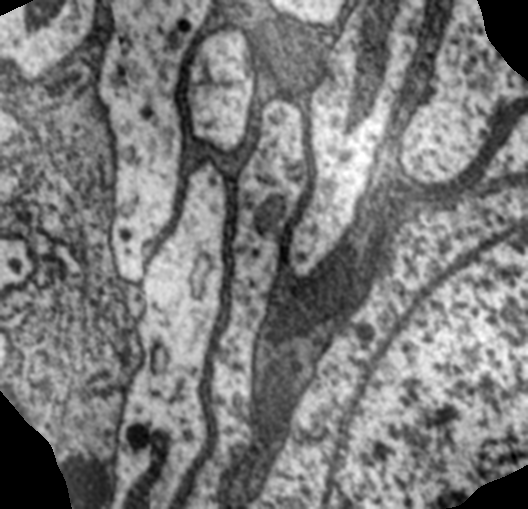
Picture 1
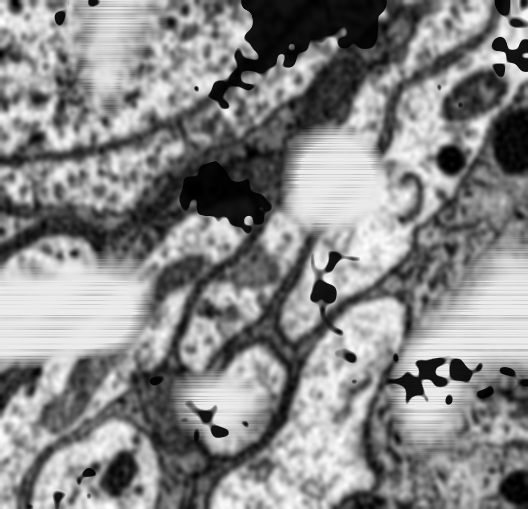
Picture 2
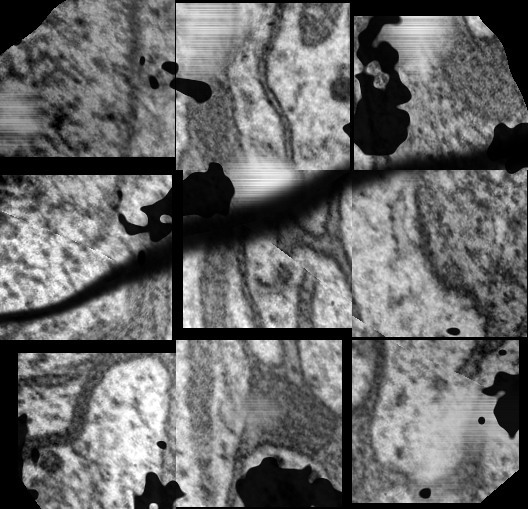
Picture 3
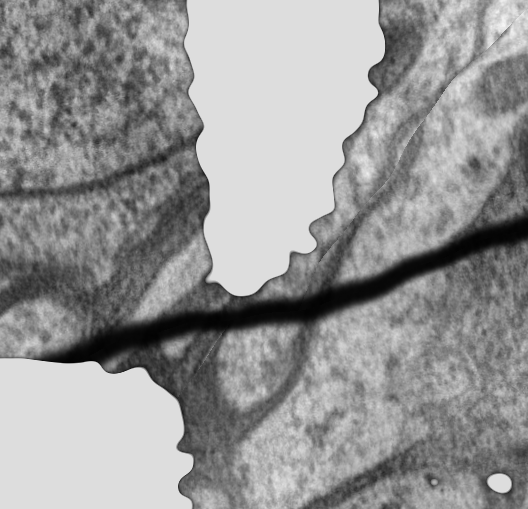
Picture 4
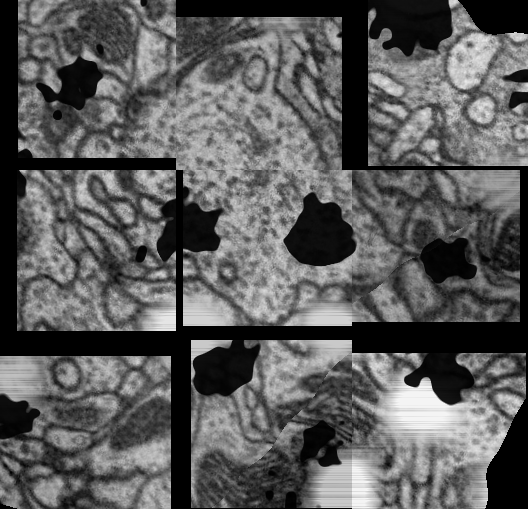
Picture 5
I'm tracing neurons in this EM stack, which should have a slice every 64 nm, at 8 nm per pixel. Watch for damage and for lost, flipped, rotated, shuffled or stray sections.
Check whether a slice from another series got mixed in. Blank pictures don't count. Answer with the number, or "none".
5

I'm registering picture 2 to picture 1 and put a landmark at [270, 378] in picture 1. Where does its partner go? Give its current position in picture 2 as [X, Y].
[316, 125]

